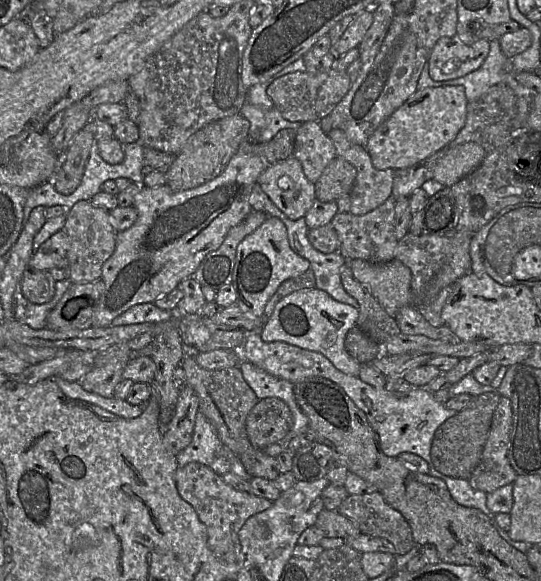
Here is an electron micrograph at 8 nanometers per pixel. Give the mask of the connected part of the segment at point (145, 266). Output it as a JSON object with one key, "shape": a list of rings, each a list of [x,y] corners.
{"shape":[[[238,151],[217,177],[198,187],[176,192],[168,184],[143,186],[134,197],[136,221],[128,229],[117,233],[115,250],[103,264],[101,279],[105,288],[93,313],[92,327],[110,327],[112,321],[129,308],[154,303],[183,280],[193,276],[206,255],[218,249],[229,230],[250,214],[252,208],[249,196],[252,187],[268,165],[252,153]]]}

